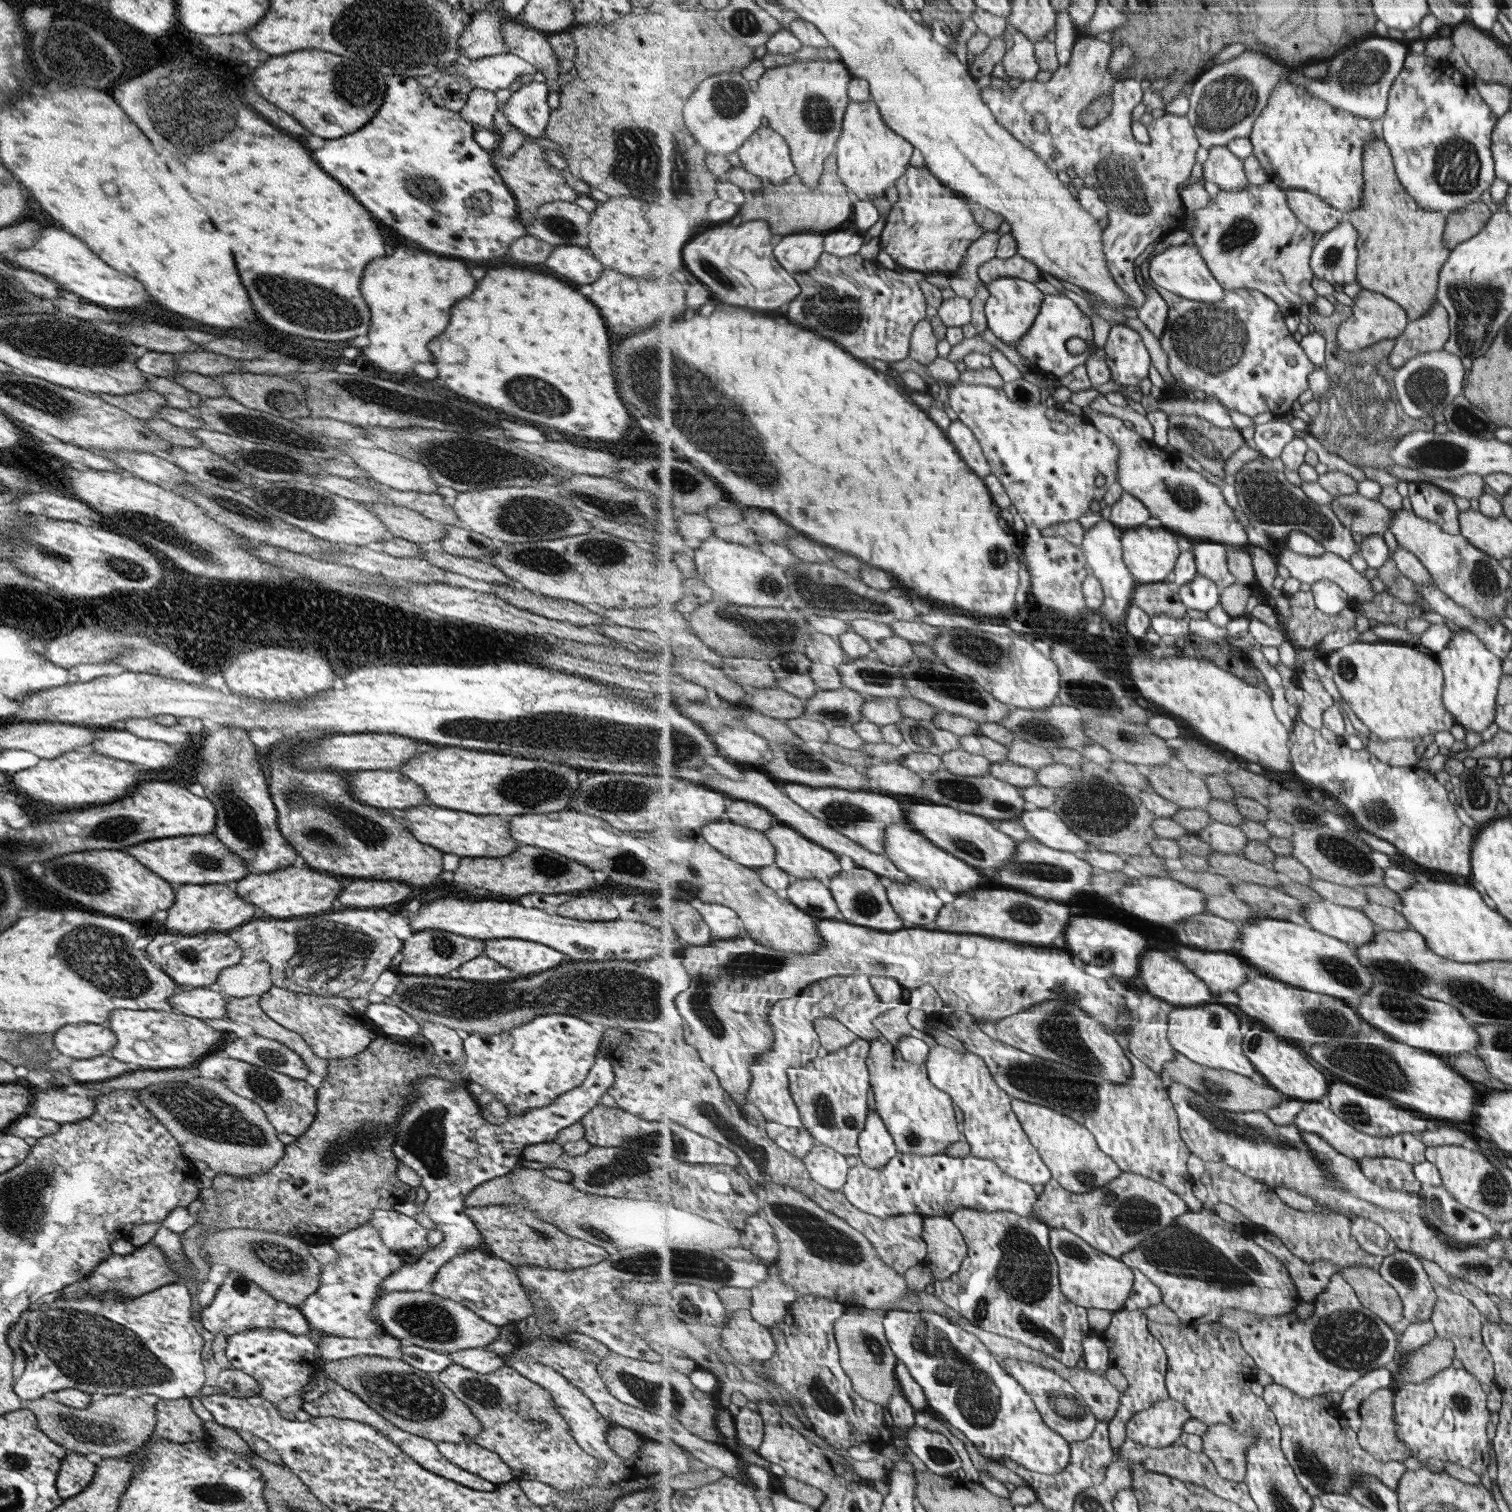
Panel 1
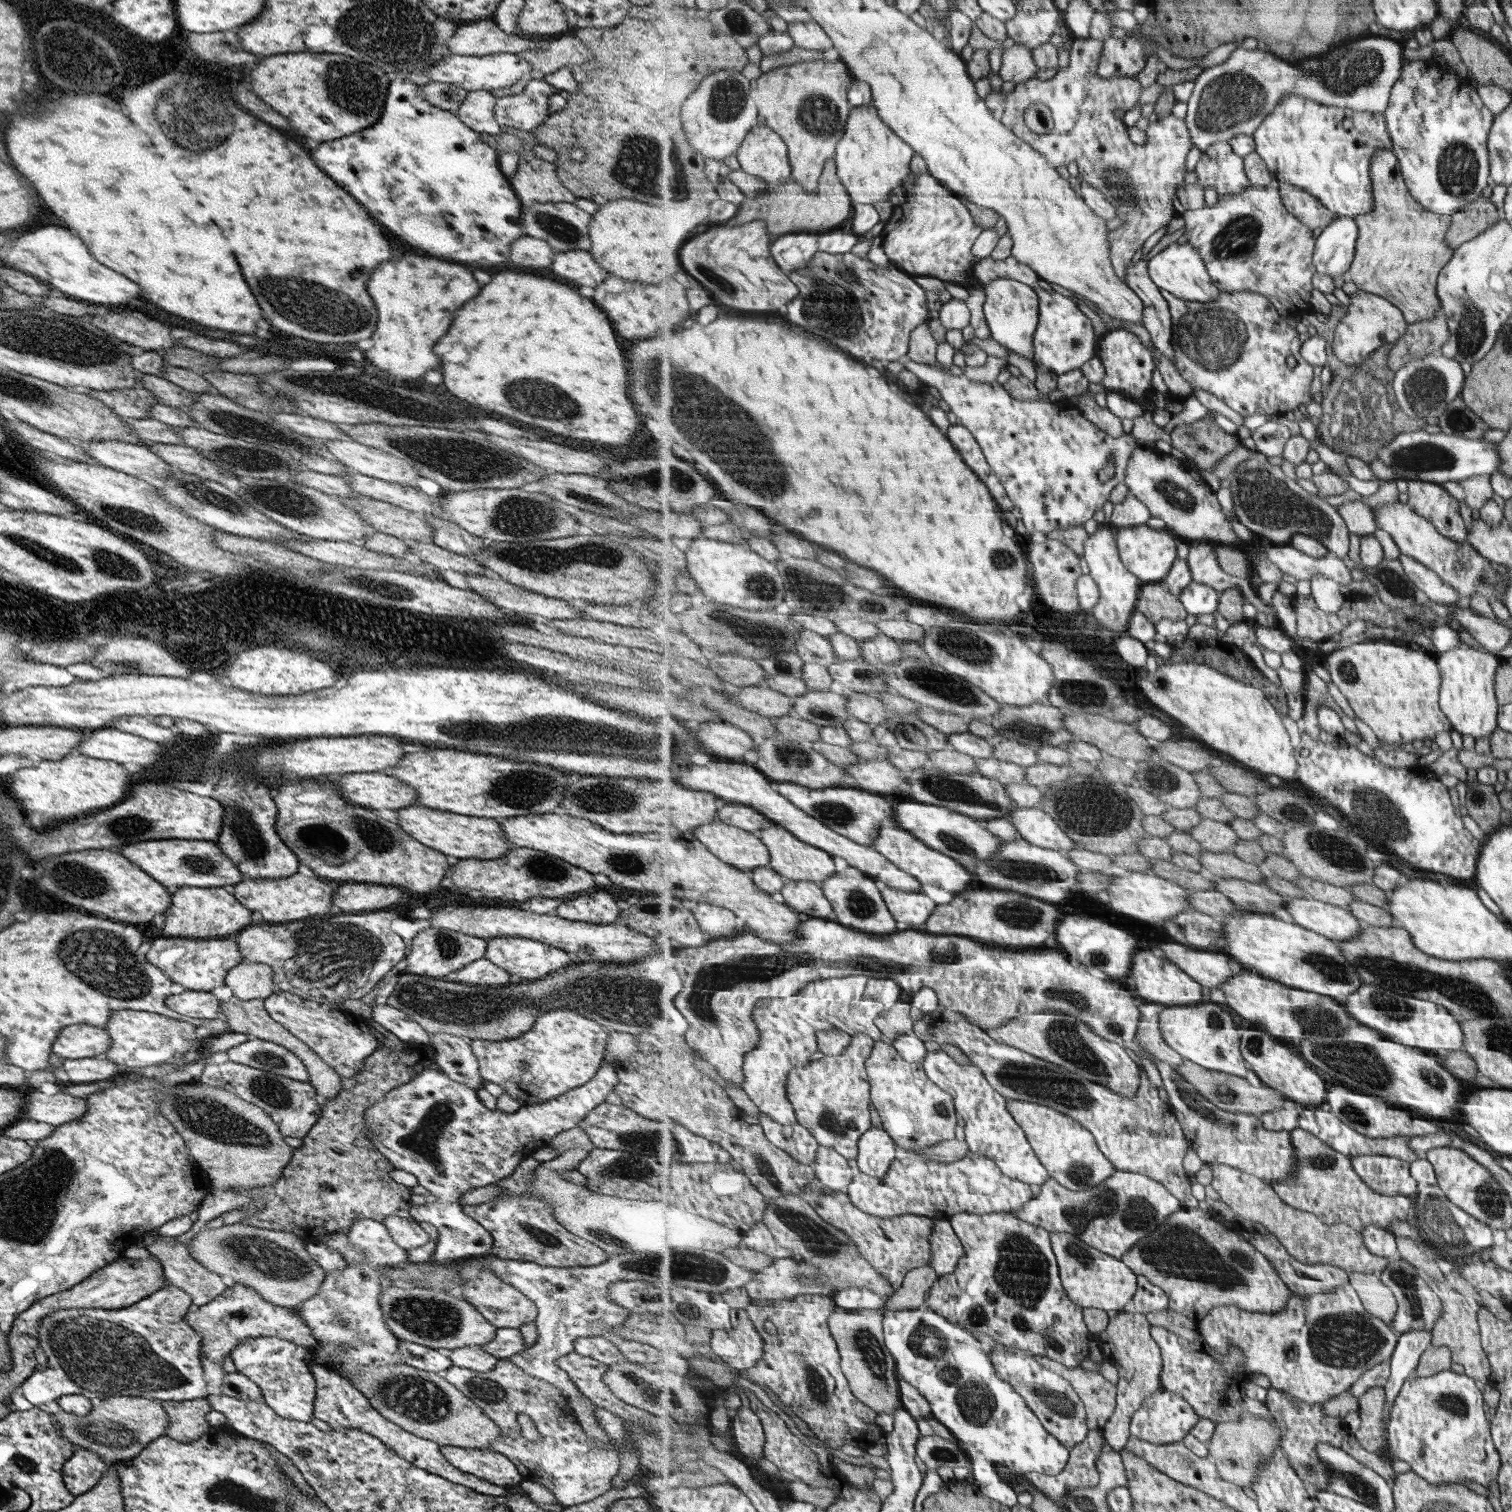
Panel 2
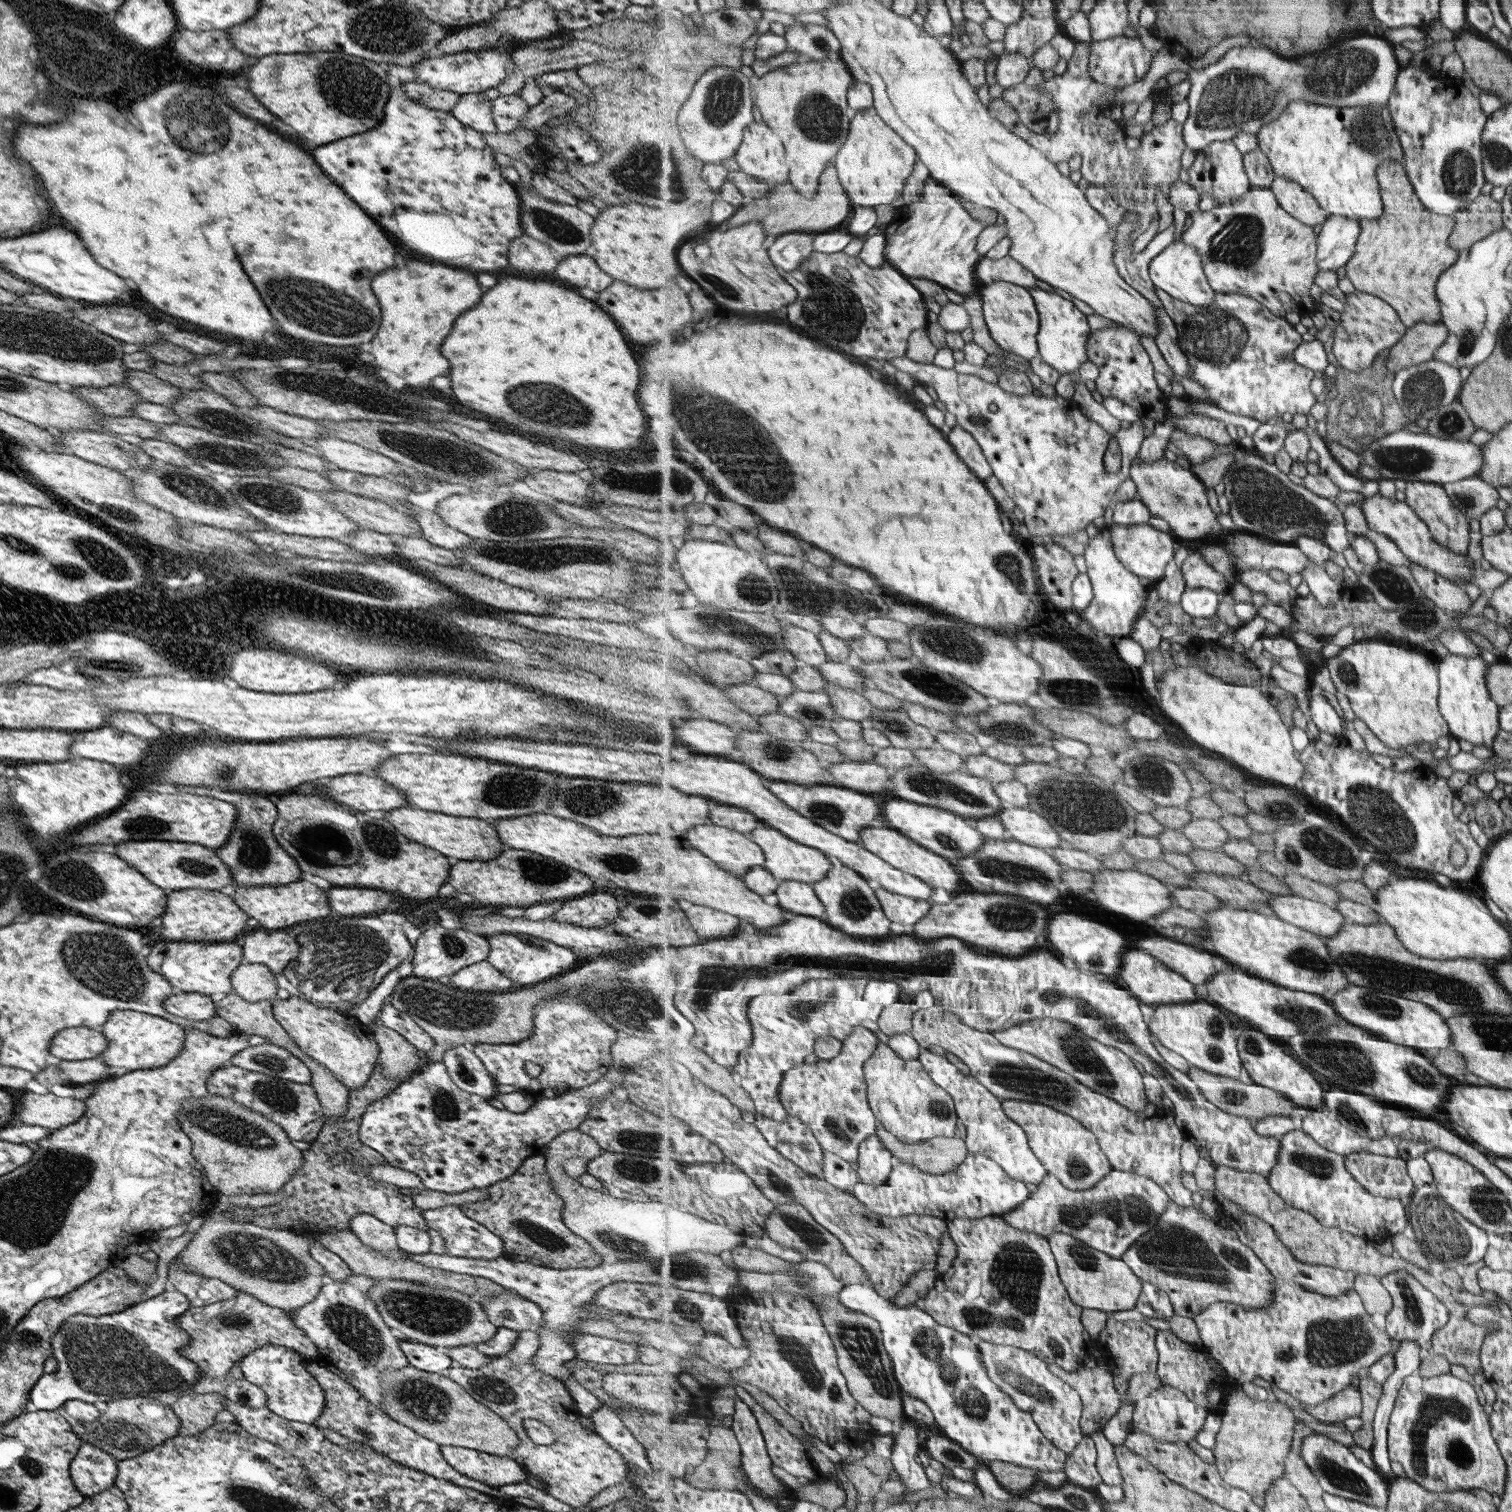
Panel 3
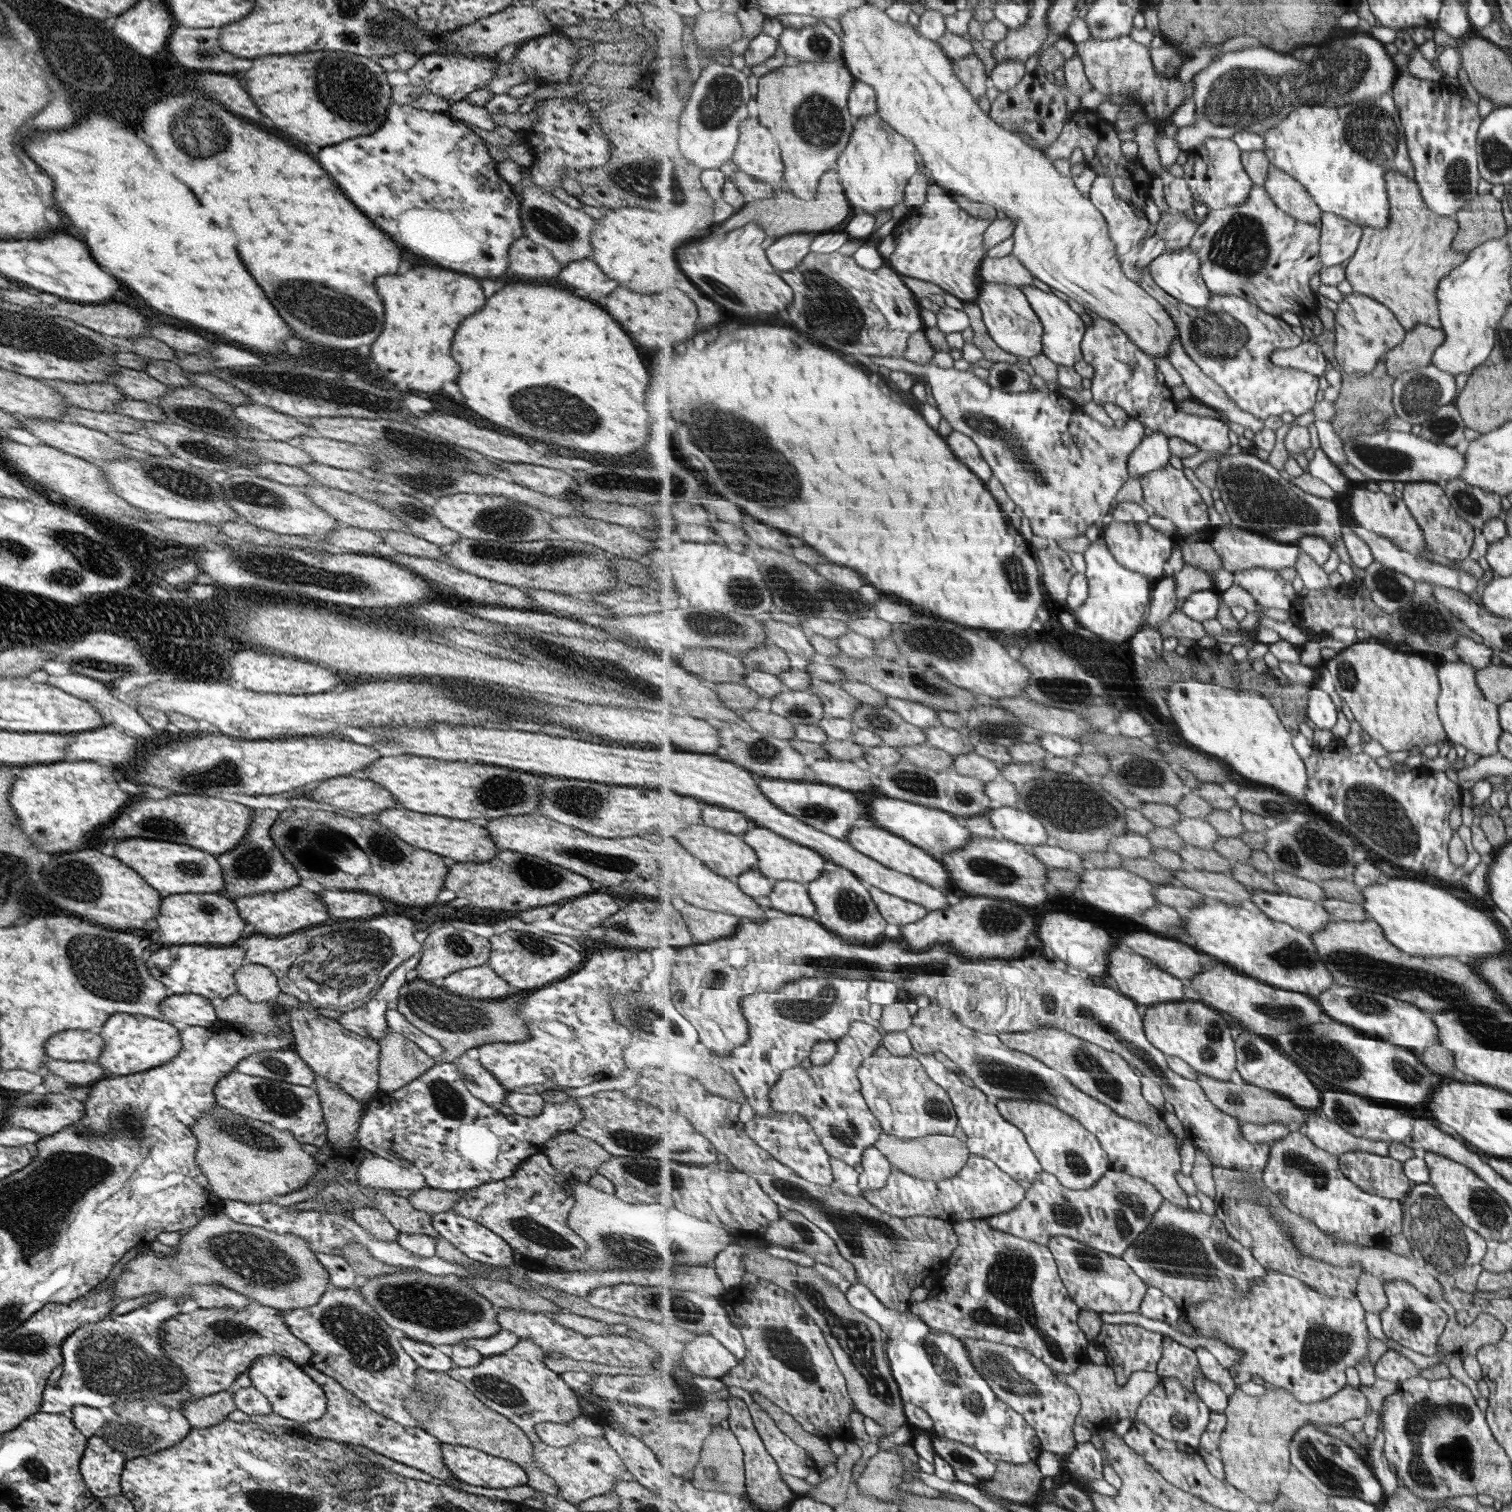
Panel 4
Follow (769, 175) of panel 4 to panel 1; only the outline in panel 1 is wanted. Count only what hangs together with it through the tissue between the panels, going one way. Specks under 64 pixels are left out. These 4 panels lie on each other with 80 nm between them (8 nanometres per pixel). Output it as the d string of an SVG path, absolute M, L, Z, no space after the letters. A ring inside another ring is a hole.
M762 127L738 151L743 167L765 183L781 184L796 174L787 140L775 129Z

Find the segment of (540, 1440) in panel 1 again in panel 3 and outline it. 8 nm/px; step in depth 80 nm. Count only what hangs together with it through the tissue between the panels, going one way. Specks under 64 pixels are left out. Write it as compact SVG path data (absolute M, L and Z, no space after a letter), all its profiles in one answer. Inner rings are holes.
M529 1329L522 1330L518 1333L517 1340L513 1348L501 1357L491 1357L489 1361L481 1368L463 1368L456 1365L446 1368L439 1373L450 1378L455 1384L460 1384L465 1392L469 1392L475 1400L480 1401L483 1406L492 1410L497 1416L504 1420L508 1427L514 1432L518 1438L518 1443L512 1450L512 1459L527 1474L536 1476L541 1482L546 1484L545 1492L549 1496L553 1496L559 1502L565 1502L572 1508L586 1505L591 1498L595 1498L601 1490L605 1490L608 1486L613 1486L623 1480L627 1470L627 1464L623 1457L613 1450L599 1435L584 1429L578 1422L581 1417L575 1409L571 1396L569 1395L563 1383L556 1378L550 1378L546 1374L542 1374L531 1365L533 1353L537 1350L539 1341L538 1336ZM533 1419L542 1422L552 1434L554 1441L548 1445L540 1445L530 1441L525 1434L522 1420Z

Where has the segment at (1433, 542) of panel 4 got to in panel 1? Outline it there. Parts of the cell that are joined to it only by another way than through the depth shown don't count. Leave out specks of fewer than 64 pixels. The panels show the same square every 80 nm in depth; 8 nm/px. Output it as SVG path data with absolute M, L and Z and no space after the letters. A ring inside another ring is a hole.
M1409 482L1412 510L1417 516L1441 525L1445 532L1461 534L1460 512L1453 494L1427 482Z

